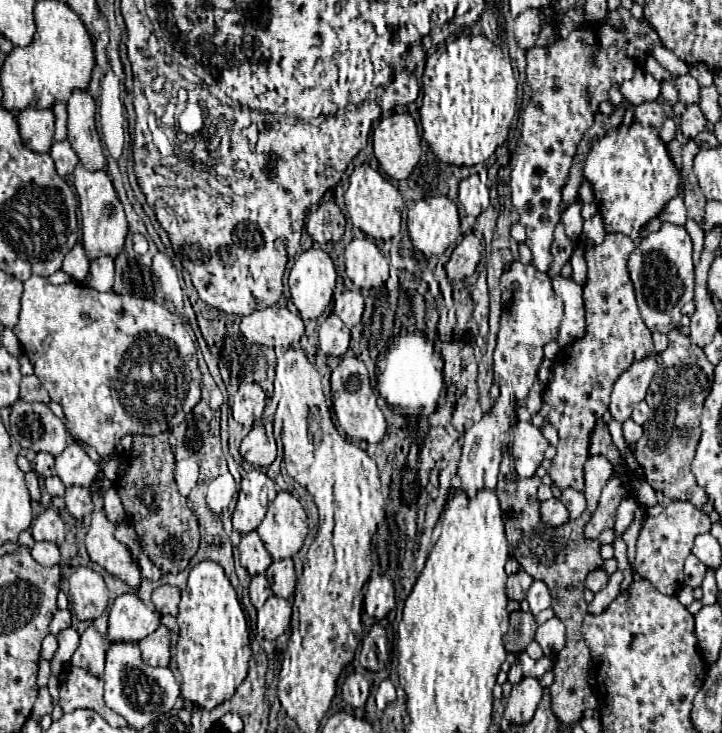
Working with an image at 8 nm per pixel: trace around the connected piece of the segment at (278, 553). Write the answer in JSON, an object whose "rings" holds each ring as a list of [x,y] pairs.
{"rings":[[[279,492],[269,504],[267,516],[257,528],[267,552],[273,560],[295,556],[307,536],[307,514],[299,500],[289,492]]]}

